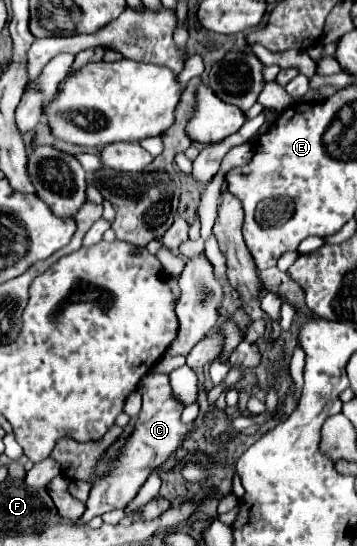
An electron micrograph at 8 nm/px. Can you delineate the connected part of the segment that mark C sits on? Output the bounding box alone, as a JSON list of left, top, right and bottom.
[78,372,190,526]

